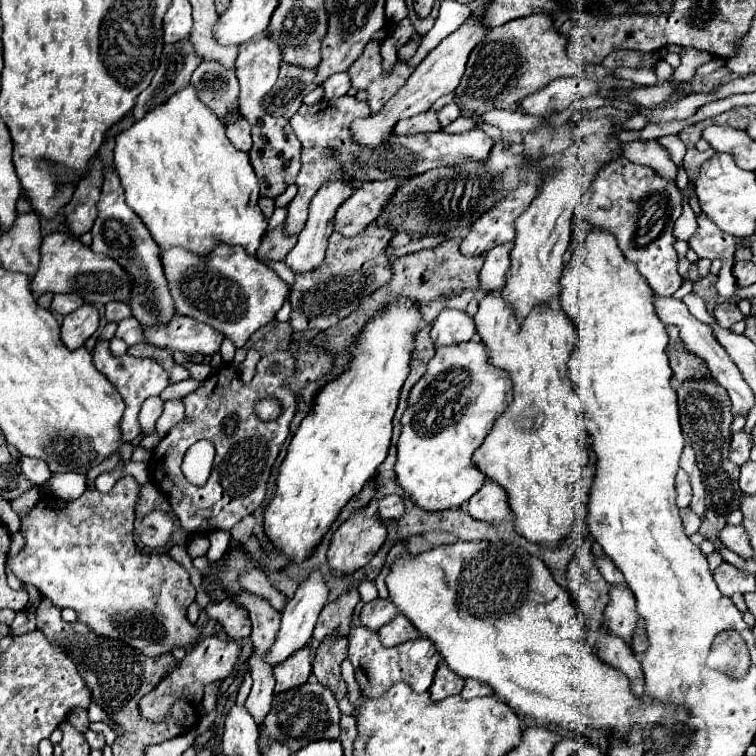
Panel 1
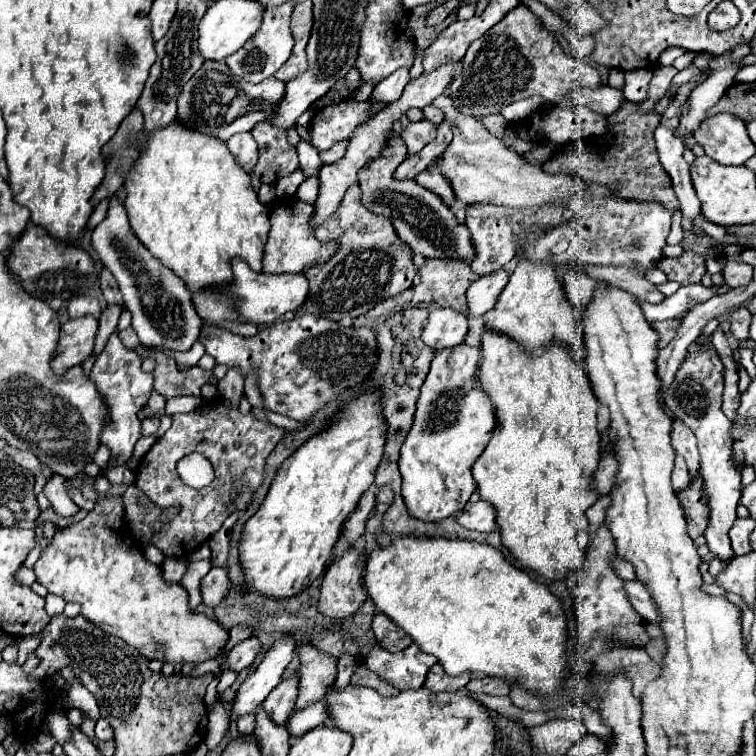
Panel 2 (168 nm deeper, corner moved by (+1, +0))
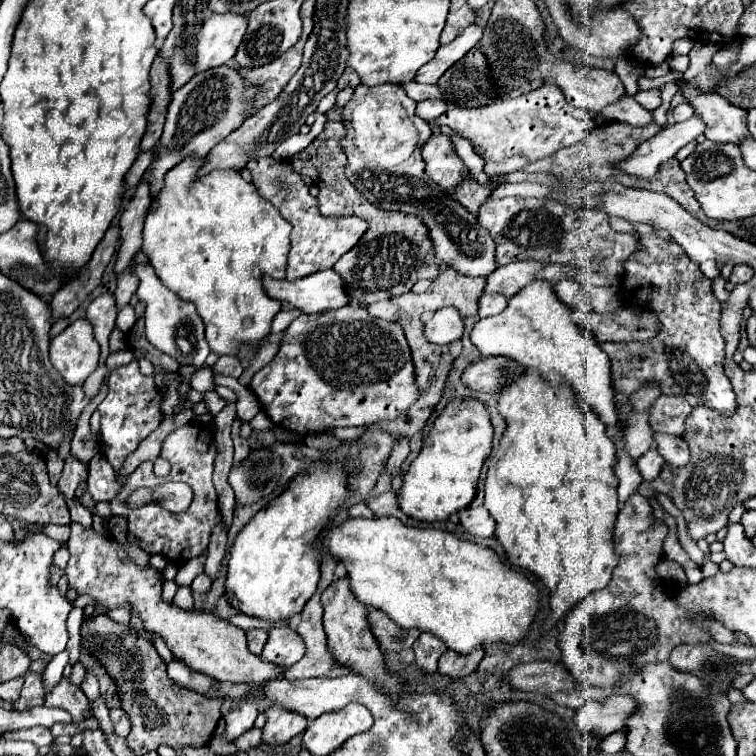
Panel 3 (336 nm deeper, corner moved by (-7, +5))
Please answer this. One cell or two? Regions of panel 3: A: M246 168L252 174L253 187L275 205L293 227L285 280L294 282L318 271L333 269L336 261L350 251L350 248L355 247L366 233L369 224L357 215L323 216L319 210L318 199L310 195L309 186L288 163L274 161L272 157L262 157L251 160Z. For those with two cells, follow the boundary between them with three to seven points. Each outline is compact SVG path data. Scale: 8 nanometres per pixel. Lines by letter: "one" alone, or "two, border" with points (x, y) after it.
A: one

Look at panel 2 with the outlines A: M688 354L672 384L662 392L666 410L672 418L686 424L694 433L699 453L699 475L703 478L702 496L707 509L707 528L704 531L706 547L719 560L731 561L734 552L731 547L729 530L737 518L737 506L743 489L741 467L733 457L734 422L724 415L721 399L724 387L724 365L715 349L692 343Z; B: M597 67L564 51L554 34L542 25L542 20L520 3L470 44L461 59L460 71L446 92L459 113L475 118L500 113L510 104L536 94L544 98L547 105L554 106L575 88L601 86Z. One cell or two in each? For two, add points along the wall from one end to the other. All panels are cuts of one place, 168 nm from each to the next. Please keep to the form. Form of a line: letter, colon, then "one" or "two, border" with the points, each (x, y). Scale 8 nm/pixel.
A: one
B: one

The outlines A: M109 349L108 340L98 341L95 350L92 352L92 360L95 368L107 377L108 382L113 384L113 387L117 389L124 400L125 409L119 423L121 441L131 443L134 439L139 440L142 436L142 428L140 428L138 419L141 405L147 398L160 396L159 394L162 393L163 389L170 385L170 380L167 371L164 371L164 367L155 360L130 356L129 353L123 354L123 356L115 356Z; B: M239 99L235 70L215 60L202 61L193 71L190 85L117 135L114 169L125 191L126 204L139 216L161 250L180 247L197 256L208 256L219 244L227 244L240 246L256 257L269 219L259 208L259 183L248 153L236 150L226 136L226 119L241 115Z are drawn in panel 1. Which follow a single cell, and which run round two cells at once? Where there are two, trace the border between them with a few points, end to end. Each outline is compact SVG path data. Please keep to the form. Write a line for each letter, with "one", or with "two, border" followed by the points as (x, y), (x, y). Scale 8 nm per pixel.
A: one
B: two, border (190, 85), (194, 88), (196, 97), (224, 125)

